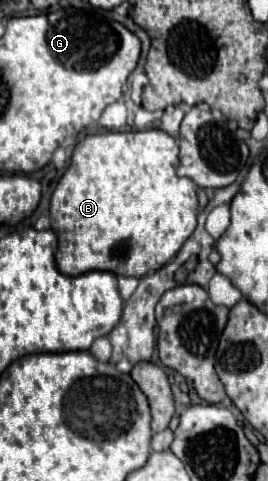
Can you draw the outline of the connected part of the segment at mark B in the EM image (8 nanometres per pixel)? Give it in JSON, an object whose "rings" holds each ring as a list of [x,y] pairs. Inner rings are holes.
{"rings":[[[157,128],[141,130],[141,132],[101,132],[101,134],[85,136],[75,146],[71,164],[65,170],[65,174],[61,176],[55,192],[51,194],[51,228],[55,230],[55,234],[59,238],[59,248],[55,252],[55,262],[57,262],[59,272],[67,274],[67,276],[81,276],[85,272],[103,270],[103,272],[113,272],[119,276],[141,278],[141,276],[165,266],[179,252],[179,246],[183,246],[183,242],[193,234],[193,230],[197,226],[197,206],[199,204],[197,204],[195,184],[189,178],[179,178],[177,166],[179,166],[179,146],[177,146],[175,138],[171,138],[167,132],[157,130]]]}

